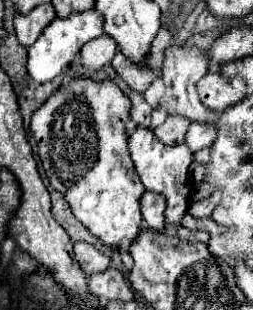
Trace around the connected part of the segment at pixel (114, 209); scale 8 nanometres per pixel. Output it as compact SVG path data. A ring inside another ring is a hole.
M74 77L68 85L56 89L42 105L34 111L30 133L36 139L36 153L42 161L42 167L56 191L64 195L72 213L78 221L82 221L88 231L98 237L108 247L118 247L120 241L134 241L142 227L140 213L140 197L144 193L144 185L134 171L134 163L126 149L126 121L130 119L130 99L120 87L108 81L94 81L90 77Z

